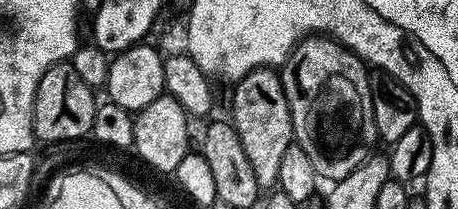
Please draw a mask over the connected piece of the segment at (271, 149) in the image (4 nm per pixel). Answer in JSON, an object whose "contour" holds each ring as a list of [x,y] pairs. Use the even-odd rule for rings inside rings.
{"contour":[[[262,67],[246,74],[233,87],[230,122],[262,188],[277,183],[280,157],[293,143],[289,97],[283,85],[281,75],[273,67]]]}

